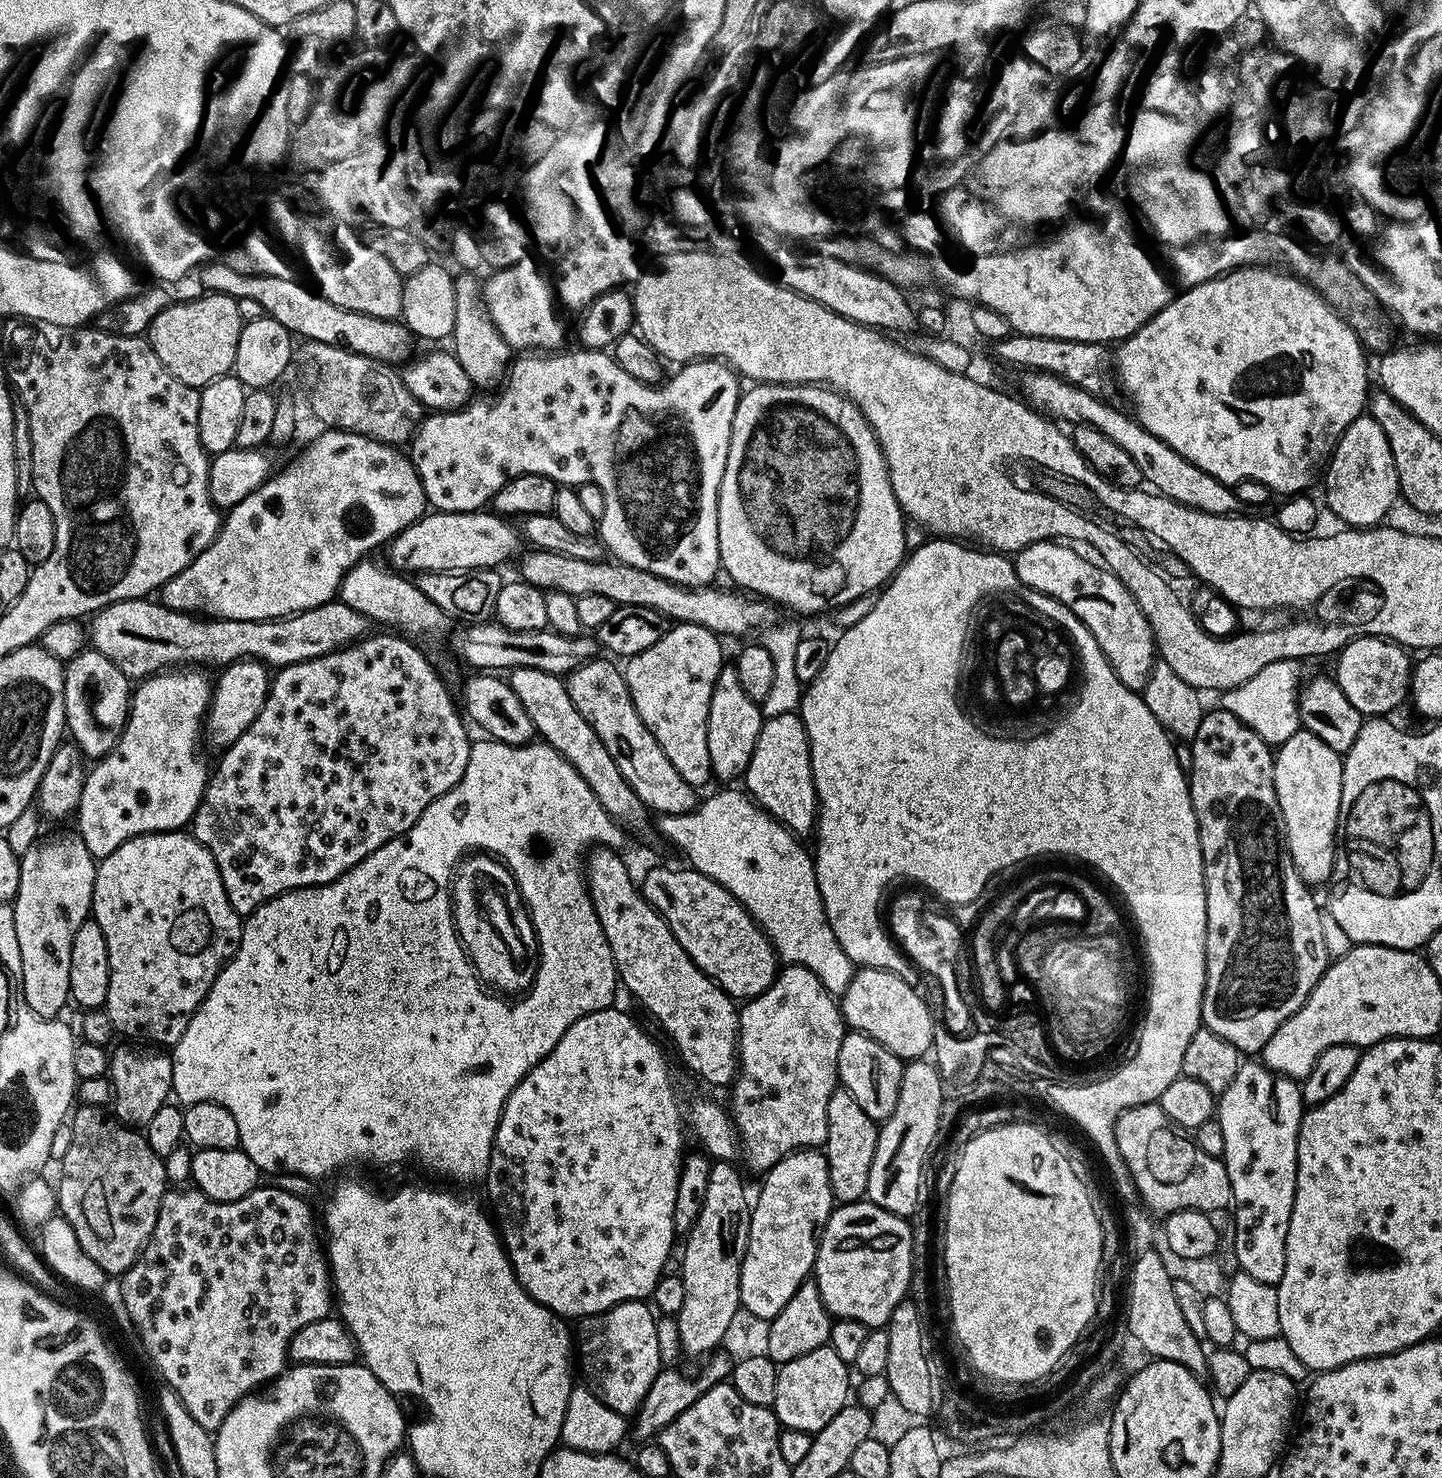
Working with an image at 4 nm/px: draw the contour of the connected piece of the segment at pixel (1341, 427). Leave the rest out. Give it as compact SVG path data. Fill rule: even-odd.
M1271 266L1235 268L1233 272L1228 272L1224 276L1184 289L1180 295L1173 296L1170 303L1158 315L1150 318L1150 322L1143 324L1136 335L1128 337L1126 347L1132 352L1140 353L1137 354L1132 368L1120 368L1117 372L1115 369L1114 376L1117 381L1120 379L1125 394L1132 399L1131 411L1135 419L1139 421L1141 427L1150 434L1156 435L1192 464L1196 464L1202 471L1222 478L1229 486L1239 484L1249 475L1248 464L1244 461L1248 444L1244 440L1260 440L1260 473L1258 473L1260 483L1266 485L1273 493L1300 494L1308 490L1306 488L1311 486L1316 471L1318 476L1331 457L1332 449L1340 441L1342 433L1350 426L1350 422L1354 422L1362 415L1370 400L1370 391L1368 392L1370 364L1368 368L1367 362L1364 361L1366 349L1356 331L1336 309L1325 302L1319 292L1314 291L1300 277Z

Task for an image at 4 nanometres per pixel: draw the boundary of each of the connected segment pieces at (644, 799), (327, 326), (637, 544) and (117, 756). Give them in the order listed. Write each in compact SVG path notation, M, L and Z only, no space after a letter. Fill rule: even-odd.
M602 659L587 660L566 676L568 693L574 706L578 706L578 714L594 726L594 734L602 738L602 746L606 746L610 758L614 758L614 766L618 766L622 778L626 778L645 808L653 813L660 812L661 817L681 816L692 811L698 804L697 793L684 781L682 774L674 770L670 758L662 754L662 746L658 746L654 734L650 734L642 722L628 693L623 671Z
M211 260L208 261L205 265L201 265L200 268L197 269L196 272L196 278L198 278L203 291L206 291L207 293L209 292L218 292L218 293L224 293L227 296L234 297L236 299L242 299L242 298L253 298L260 306L262 306L264 312L267 315L272 316L276 321L282 323L282 326L286 326L288 332L292 333L292 335L300 337L301 339L307 339L307 340L314 340L314 341L320 341L324 343L332 343L332 344L337 344L341 345L349 350L352 350L356 353L359 353L361 355L367 355L369 357L375 358L377 360L382 360L383 362L386 363L391 363L391 364L398 364L401 363L402 361L405 361L408 357L408 350L410 348L411 342L414 342L414 337L412 332L409 330L408 327L406 327L403 324L403 321L400 320L388 320L388 319L378 319L376 316L370 316L370 315L363 315L360 312L356 311L348 311L345 308L334 306L332 302L330 302L328 299L326 299L324 296L321 296L317 291L314 291L311 287L310 289L306 288L304 285L294 281L293 277L274 277L272 275L246 275L246 274L241 274L240 272L236 272L236 270L230 268L226 264L224 260Z
M560 350L555 354L520 354L511 361L510 367L507 371L507 377L503 382L502 387L495 393L496 400L476 400L465 403L463 406L456 409L454 412L437 412L433 411L431 414L425 415L423 420L420 421L419 427L413 433L410 439L410 447L412 446L412 452L410 451L410 459L412 465L416 467L416 473L418 478L422 482L422 490L424 496L428 499L429 505L435 511L438 512L479 512L498 494L500 488L506 486L508 480L513 476L520 475L544 475L551 477L554 472L580 472L581 481L592 481L600 488L604 495L604 514L598 520L598 536L602 541L605 549L609 553L613 552L615 559L621 564L629 564L634 566L638 570L646 570L650 574L654 574L658 578L670 581L671 584L680 584L683 588L706 588L713 583L712 580L716 576L716 572L721 571L720 566L720 551L718 550L718 490L720 489L720 483L722 482L722 470L726 470L726 454L730 450L730 438L732 437L732 419L734 418L734 410L738 406L740 397L742 395L742 387L740 388L741 381L738 379L737 373L733 371L729 365L711 358L705 358L703 360L697 360L695 362L688 362L683 365L684 368L681 372L676 372L672 377L665 379L658 384L643 384L638 382L638 378L630 378L630 374L626 374L626 370L614 366L614 360L611 355L605 354L600 350L588 350L580 352L568 352L569 350Z
M163 670L157 672L155 675L148 676L147 679L141 679L139 683L135 685L134 691L132 693L132 705L128 707L128 721L124 724L124 729L122 730L122 734L118 738L118 742L107 752L106 755L99 757L95 761L96 764L87 769L86 775L84 777L84 785L82 786L82 794L78 798L78 806L76 807L75 813L74 813L74 821L76 820L76 825L74 825L75 831L78 832L83 840L83 842L86 844L86 848L89 850L90 854L92 855L93 859L96 862L99 862L101 860L104 860L109 856L110 854L114 854L114 850L118 850L118 846L122 846L124 843L126 843L128 840L132 839L134 836L144 836L147 832L174 832L180 829L183 829L185 825L191 821L192 817L196 815L196 811L198 810L198 806L202 802L202 798L204 797L204 789L208 787L208 781L210 779L210 768L207 768L206 765L204 765L204 760L202 757L200 757L200 734L202 738L202 733L205 731L206 728L206 717L208 714L208 706L212 702L212 690L213 685L210 683L210 680L207 680L206 677L203 676L203 671L200 670L192 670L196 672L182 672L186 670Z

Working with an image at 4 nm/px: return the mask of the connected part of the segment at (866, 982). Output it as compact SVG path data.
M860 966L852 973L850 986L846 986L843 996L839 997L840 1013L844 1015L845 1025L851 1031L864 1032L870 1038L874 1038L886 1050L890 1050L901 1060L918 1060L929 1055L928 1047L931 1049L934 1044L934 1012L929 1001L924 1001L906 981L900 976L895 976L892 972L887 972L884 968L877 966Z

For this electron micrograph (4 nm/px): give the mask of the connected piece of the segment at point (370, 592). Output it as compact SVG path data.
M364 558L344 575L338 589L338 600L366 617L369 621L389 624L389 629L400 634L416 636L440 636L449 631L450 618L407 575L401 574L383 563L375 564L372 558Z

